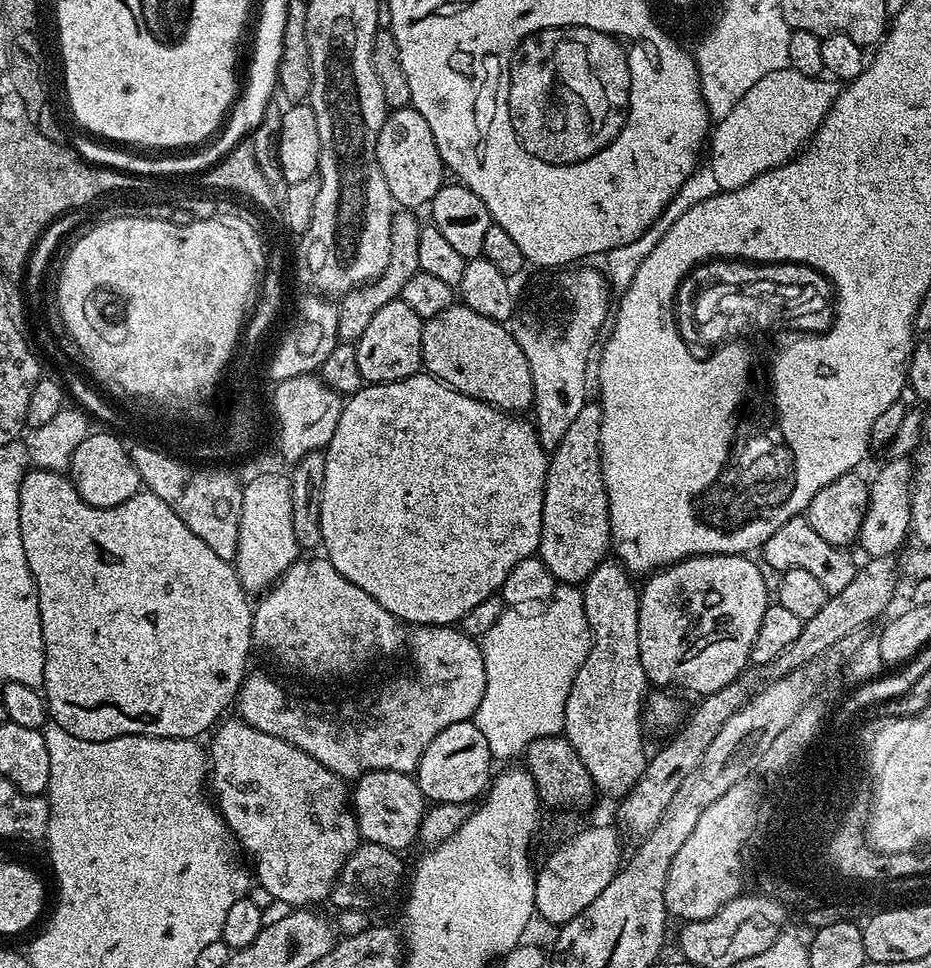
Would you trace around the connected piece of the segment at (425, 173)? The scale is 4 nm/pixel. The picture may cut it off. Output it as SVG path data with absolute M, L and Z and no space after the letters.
M411 106L396 108L387 113L382 122L382 130L378 130L376 143L378 166L382 170L382 178L386 178L386 186L390 186L393 201L401 209L417 210L431 205L434 194L446 182L444 160L438 154L438 146L434 142L434 134L430 134L430 125Z

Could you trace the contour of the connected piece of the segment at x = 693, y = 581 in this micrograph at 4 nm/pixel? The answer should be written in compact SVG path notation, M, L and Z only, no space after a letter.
M744 554L739 556L689 556L687 560L680 560L676 564L669 564L653 571L645 580L648 581L645 582L644 588L639 589L638 654L642 662L642 670L647 674L653 685L677 684L678 687L689 688L692 692L709 694L712 691L722 690L722 686L730 686L730 682L734 682L740 676L745 675L752 659L754 638L758 638L758 626L762 626L762 614L766 614L770 603L770 594L766 590L765 583L762 582L755 559Z

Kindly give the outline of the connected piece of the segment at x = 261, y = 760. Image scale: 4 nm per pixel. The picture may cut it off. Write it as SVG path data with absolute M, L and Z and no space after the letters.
M221 719L211 733L210 792L220 817L228 823L235 843L252 855L260 884L272 900L293 906L316 906L319 900L327 901L346 858L362 842L356 817L349 811L350 792L345 781L310 754L298 750L298 746L274 738L274 734L266 734L242 719L228 719Z

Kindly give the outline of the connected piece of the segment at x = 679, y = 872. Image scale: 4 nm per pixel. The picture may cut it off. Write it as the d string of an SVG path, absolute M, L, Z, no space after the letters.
M748 786L735 788L735 791L728 792L723 799L716 800L716 804L706 806L706 810L702 810L702 816L698 818L698 822L694 822L694 830L690 830L690 838L682 842L682 850L678 850L678 854L674 854L670 862L664 887L664 907L667 908L669 917L676 919L677 916L680 922L705 920L718 914L718 910L722 910L726 902L739 895L737 885L740 880L735 876L739 869L737 848L740 848L741 840L748 836L749 829L753 828L757 814L758 802Z

